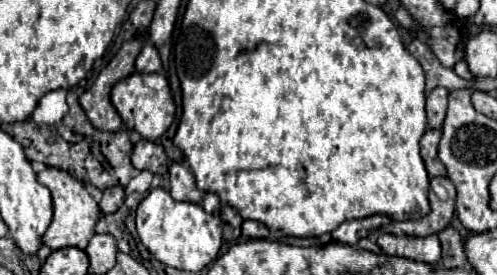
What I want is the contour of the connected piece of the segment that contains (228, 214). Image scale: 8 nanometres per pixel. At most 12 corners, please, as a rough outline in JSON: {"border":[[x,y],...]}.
{"border":[[221,206],[221,218],[239,228],[243,218],[231,206]]}

